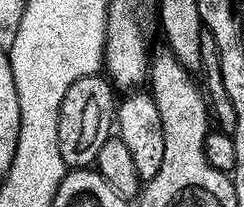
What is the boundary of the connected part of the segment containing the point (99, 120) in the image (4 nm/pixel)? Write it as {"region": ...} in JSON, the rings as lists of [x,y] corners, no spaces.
{"region":[[[104,75],[83,77],[70,83],[70,91],[66,91],[58,111],[58,151],[62,151],[62,159],[69,170],[95,166],[98,151],[102,151],[102,143],[106,143],[109,136],[110,115],[115,114],[118,104],[112,93],[114,86]]]}

